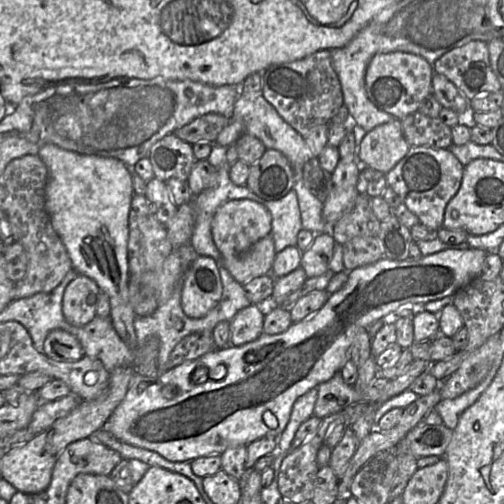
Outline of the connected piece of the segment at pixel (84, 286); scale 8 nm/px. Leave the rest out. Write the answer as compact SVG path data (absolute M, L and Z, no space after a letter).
M82 274L72 280L64 290L62 314L65 320L76 327L89 323L96 316L100 289L96 282Z

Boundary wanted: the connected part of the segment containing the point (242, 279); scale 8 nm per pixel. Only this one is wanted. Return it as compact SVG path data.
M271 232L246 252L232 258L222 258L222 264L241 285L254 278L270 274L276 252Z

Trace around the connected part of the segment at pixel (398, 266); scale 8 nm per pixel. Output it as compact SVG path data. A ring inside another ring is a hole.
M469 248L466 250L443 250L423 256L420 259L409 257L406 260L394 260L383 257L372 264L355 268L349 272L347 282L343 285L343 287L331 294L321 309L300 322L292 323L291 326L283 333L275 335L262 333L257 339L244 345L238 347L229 345L226 348L214 350L193 361L184 362L166 372L161 372L157 377L144 377L135 374L130 381L125 398L115 408L103 429L109 431L114 437L122 442L156 452L172 462L191 462L200 457L220 456L229 448L239 445L249 445L251 442L264 437L278 439L289 422L295 401L312 388L317 388L321 383L327 382L337 372L341 371L345 362L350 358L350 347L354 336L359 329L367 328L377 320L394 312L404 304L427 304L428 302L453 295L460 288L466 286L473 279L481 275L482 266L487 254L488 252L478 248ZM219 365L224 365L226 367L226 375L221 380L213 380Z

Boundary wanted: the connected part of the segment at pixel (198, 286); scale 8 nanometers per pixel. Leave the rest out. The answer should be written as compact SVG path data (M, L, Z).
M198 256L186 271L181 291L181 306L190 318L202 318L220 301L223 285L216 261Z

